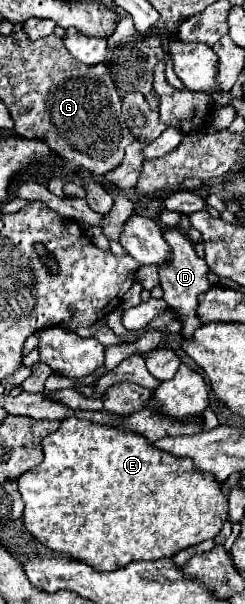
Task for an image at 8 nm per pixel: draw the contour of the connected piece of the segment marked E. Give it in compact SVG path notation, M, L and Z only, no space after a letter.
M67 417L55 433L43 439L43 453L43 463L19 477L19 491L25 501L25 527L51 551L85 561L95 569L115 571L131 561L173 557L185 547L213 539L229 519L227 497L215 477L199 473L189 457L175 457L157 449L139 433Z

